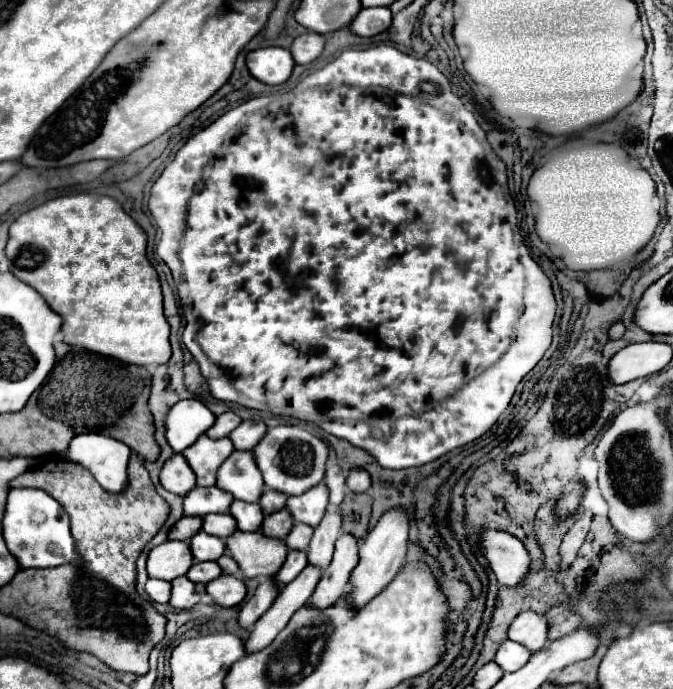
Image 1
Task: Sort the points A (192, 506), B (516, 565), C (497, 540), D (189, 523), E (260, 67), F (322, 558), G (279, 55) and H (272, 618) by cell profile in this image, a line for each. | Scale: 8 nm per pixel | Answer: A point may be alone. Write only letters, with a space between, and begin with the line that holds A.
A
B C
D
E G
F
H

